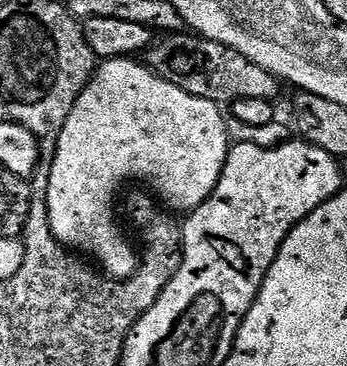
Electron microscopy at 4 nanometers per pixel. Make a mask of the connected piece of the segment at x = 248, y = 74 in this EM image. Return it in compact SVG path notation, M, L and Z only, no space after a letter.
M188 31L173 32L153 40L146 50L146 56L149 67L156 72L153 74L159 80L174 83L174 87L182 87L182 91L221 107L231 106L238 99L272 101L275 93L282 88L273 73L246 59L246 55Z

